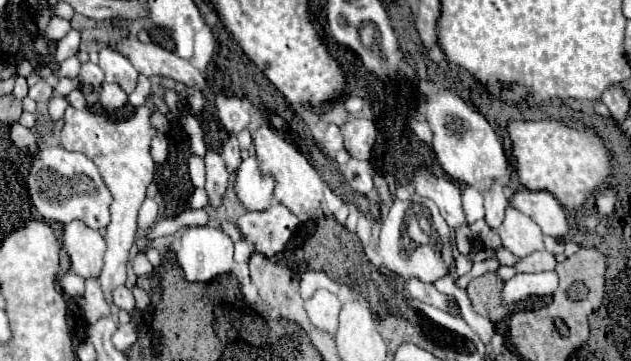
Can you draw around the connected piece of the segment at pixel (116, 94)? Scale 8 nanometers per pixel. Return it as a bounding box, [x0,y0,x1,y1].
[101,83,127,113]

